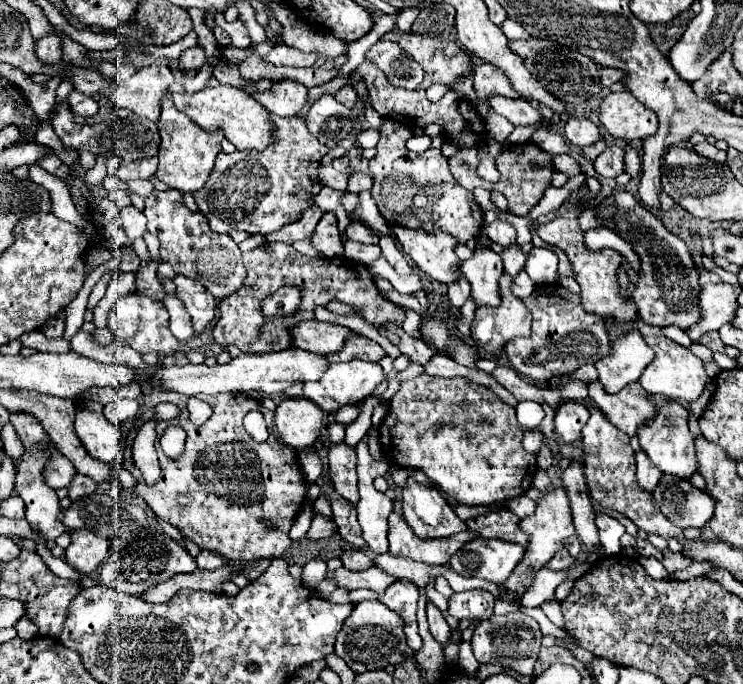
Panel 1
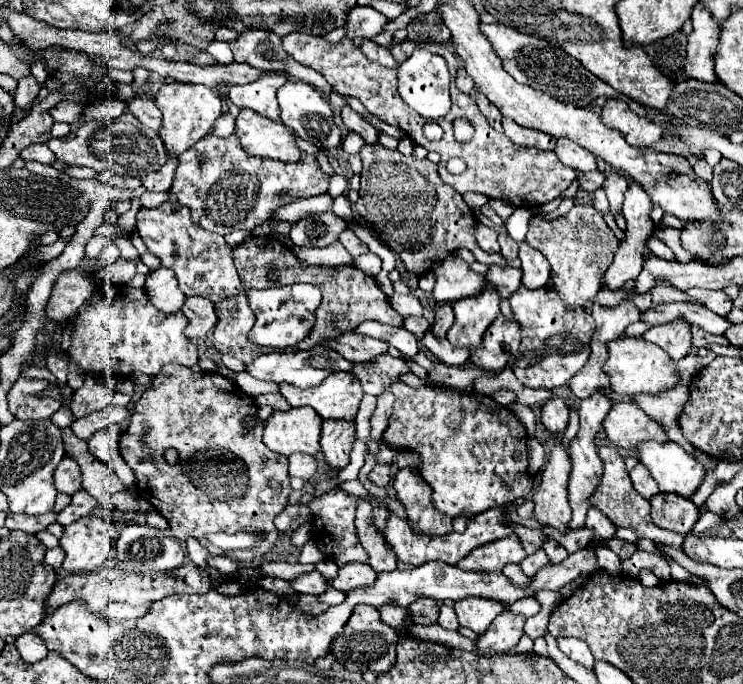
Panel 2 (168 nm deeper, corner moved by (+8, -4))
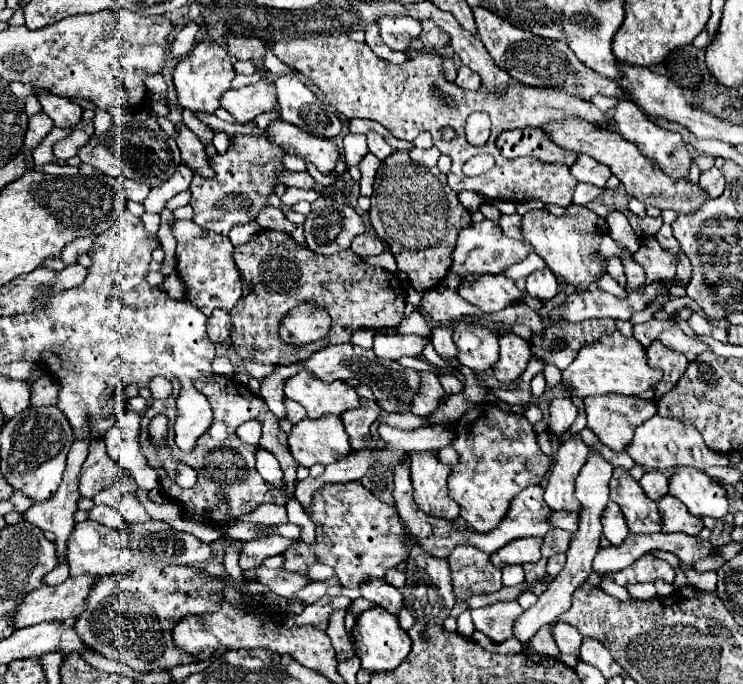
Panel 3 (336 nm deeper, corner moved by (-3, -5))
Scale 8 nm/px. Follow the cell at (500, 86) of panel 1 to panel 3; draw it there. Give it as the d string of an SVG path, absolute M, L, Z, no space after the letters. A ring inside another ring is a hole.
M461 67L461 69L459 69L459 75L457 75L455 83L457 83L459 87L463 87L463 89L469 89L469 91L477 91L477 89L481 87L479 75L477 75L475 71L471 71L469 67Z

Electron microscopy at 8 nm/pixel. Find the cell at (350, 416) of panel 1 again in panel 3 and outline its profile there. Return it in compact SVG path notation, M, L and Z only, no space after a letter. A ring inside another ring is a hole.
M361 399L361 405L355 411L345 411L341 415L345 431L349 433L349 443L355 451L369 447L371 441L369 427L377 417L379 417L379 405L369 399Z

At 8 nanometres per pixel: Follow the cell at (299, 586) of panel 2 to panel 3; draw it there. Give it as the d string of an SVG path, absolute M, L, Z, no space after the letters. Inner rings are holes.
M255 567L249 571L243 571L243 575L251 581L251 579L259 579L261 583L265 583L275 595L281 597L291 597L293 593L301 591L305 585L309 585L309 577L301 575L301 573L289 573L285 569L267 569L267 567Z

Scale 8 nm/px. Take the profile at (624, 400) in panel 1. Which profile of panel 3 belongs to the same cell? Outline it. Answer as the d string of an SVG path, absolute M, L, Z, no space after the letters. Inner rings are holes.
M653 415L645 423L641 423L635 429L635 437L625 447L625 451L637 465L641 465L645 469L659 469L659 471L679 467L679 465L689 465L689 467L697 467L697 469L707 469L711 465L727 465L727 457L711 451L703 443L703 439L701 439L699 431L695 431L695 427L685 425L679 419L667 419L661 415Z

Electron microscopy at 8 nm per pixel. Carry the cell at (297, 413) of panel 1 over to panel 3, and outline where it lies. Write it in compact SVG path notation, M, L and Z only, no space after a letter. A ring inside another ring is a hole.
M323 415L319 419L301 419L295 423L287 435L289 453L293 459L311 467L315 463L329 465L341 455L351 453L349 435L335 415Z

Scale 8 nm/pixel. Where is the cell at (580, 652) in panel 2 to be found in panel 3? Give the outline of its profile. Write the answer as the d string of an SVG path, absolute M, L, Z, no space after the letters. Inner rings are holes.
M555 623L553 625L553 637L555 637L555 643L557 643L561 653L569 653L569 655L579 657L583 637L577 631L573 631L571 627L567 627L563 623Z

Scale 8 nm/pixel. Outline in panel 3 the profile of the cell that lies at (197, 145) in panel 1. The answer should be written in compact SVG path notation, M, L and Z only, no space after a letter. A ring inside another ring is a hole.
M201 39L197 47L175 67L173 83L175 83L179 105L195 113L213 115L221 107L221 95L229 89L229 83L233 81L233 77L235 77L235 69L233 69L231 57L227 57L227 51L219 47L215 41Z

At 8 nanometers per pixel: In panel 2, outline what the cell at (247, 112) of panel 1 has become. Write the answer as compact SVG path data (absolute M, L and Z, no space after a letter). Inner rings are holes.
M248 108L240 110L236 118L236 134L248 154L280 162L298 162L302 158L294 134L280 120L264 118Z

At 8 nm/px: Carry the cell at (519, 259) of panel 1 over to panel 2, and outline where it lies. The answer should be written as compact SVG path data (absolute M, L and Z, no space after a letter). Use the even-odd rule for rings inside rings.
M506 232L498 234L498 244L500 244L500 252L504 258L508 258L508 260L518 258L518 244Z

